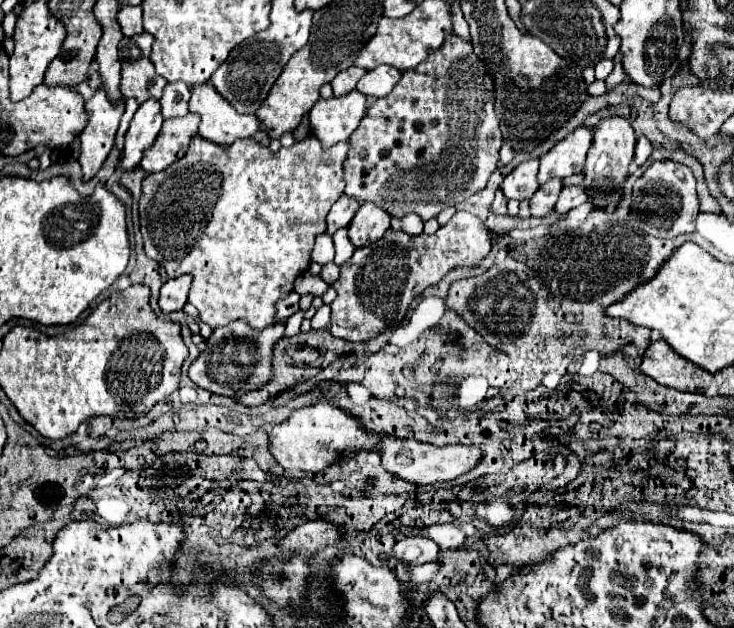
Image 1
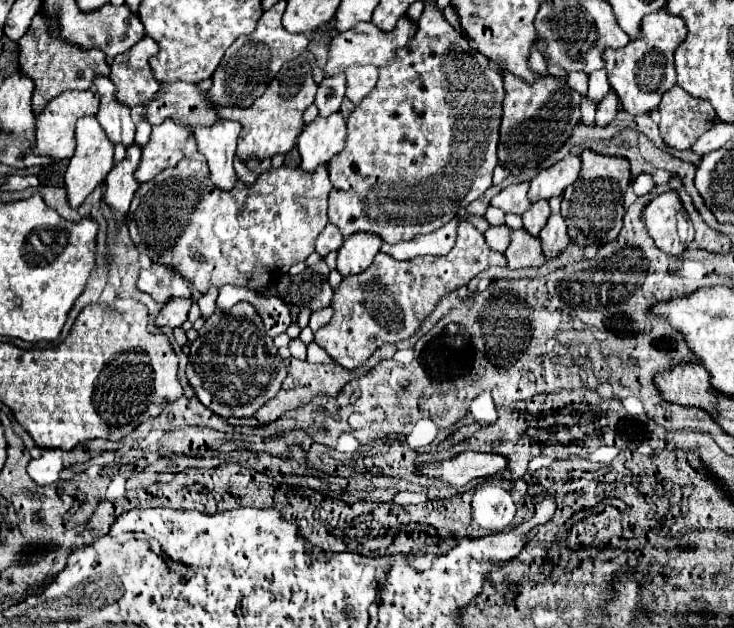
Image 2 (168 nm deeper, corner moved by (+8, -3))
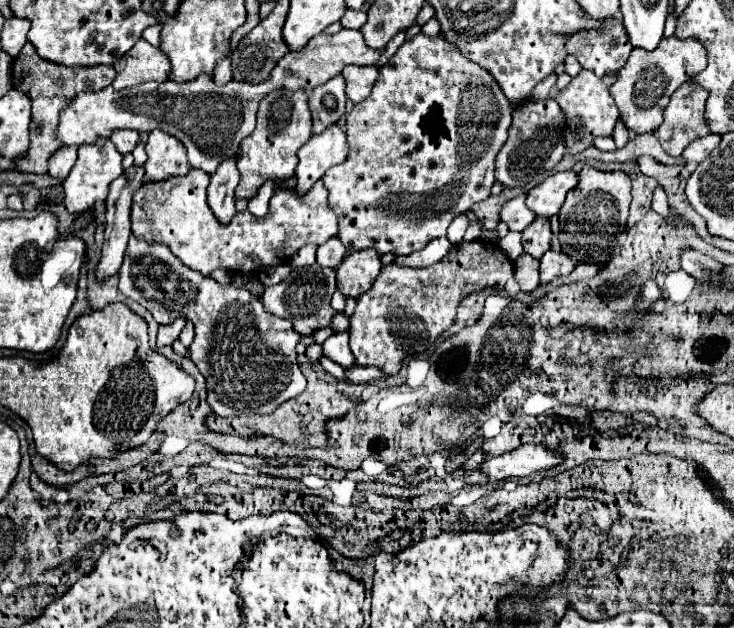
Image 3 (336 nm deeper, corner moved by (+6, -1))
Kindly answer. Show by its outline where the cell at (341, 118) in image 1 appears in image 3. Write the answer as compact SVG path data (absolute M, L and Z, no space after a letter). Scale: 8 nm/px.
M338 124L330 126L324 134L314 134L298 150L296 192L306 194L324 176L328 168L344 162L346 152L348 152L346 134Z

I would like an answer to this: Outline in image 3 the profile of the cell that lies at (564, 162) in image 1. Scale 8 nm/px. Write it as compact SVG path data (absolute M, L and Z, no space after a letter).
M568 170L568 172L558 172L554 176L548 176L542 184L532 188L526 198L526 206L536 212L538 216L552 218L558 216L566 194L578 184L578 176Z

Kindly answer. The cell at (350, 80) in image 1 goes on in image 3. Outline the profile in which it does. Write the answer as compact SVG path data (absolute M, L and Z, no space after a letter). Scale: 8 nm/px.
M336 76L316 90L308 92L308 106L312 114L312 132L322 134L344 116L344 78Z

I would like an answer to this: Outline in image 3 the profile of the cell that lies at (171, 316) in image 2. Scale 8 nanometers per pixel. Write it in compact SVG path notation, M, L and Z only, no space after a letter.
M180 318L180 320L176 320L176 322L168 324L168 326L160 326L156 344L158 344L158 346L172 346L172 344L174 344L174 340L180 336L180 332L182 332L184 324L186 324L186 322Z

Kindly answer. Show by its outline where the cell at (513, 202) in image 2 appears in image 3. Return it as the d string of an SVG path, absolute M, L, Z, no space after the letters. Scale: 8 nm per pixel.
M518 196L504 204L500 218L502 218L502 222L508 224L508 228L512 232L522 232L526 226L530 226L536 220L536 214L532 214L532 210L528 210L528 206L524 204L524 196Z

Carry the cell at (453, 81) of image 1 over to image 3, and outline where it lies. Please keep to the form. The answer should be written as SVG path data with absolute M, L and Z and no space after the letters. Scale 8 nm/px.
M422 32L418 36L414 36L412 42L404 42L398 52L390 58L390 62L386 66L380 68L378 72L378 80L376 86L372 88L372 94L368 98L364 98L362 102L358 102L352 112L346 116L346 136L348 136L348 156L340 166L330 168L322 182L324 188L328 190L328 204L330 208L336 212L338 222L340 222L340 232L338 232L338 240L350 250L366 250L372 248L376 250L380 256L382 254L394 254L394 256L408 256L416 250L422 250L430 240L446 236L446 228L450 226L450 222L458 216L468 212L476 202L482 202L490 196L490 188L496 182L494 180L494 162L496 162L496 154L500 152L500 148L506 144L508 138L508 126L512 122L512 110L510 110L510 102L508 98L504 98L504 92L496 86L494 78L484 72L484 68L476 66L474 62L468 62L454 46L448 46L448 42L444 42L444 38L434 36L424 36Z

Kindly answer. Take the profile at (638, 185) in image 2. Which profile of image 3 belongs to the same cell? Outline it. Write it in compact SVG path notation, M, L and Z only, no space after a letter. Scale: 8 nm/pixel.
M660 186L654 190L654 200L652 200L652 208L666 220L666 222L672 222L674 220L674 214L664 198L664 190L660 190Z

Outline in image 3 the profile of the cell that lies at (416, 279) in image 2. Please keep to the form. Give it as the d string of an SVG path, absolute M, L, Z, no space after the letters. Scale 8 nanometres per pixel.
M460 242L450 256L428 268L396 266L394 262L388 264L380 272L378 282L356 302L356 312L350 324L350 350L356 358L356 364L376 366L386 374L398 374L404 358L426 354L428 348L434 346L434 342L440 338L440 334L456 322L456 308L466 296L482 292L486 288L502 292L512 274L514 262L500 250L500 246L490 246L484 242Z

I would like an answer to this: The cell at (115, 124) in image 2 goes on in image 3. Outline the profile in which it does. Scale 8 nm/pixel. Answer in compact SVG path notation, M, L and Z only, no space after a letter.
M116 130L116 134L112 134L110 140L120 154L130 154L136 148L136 144L140 142L140 134L132 130Z

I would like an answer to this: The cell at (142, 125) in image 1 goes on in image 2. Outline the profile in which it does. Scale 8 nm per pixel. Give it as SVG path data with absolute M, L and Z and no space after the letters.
M132 142L126 148L124 160L114 164L110 174L106 176L104 200L114 208L118 220L124 220L124 216L128 212L128 206L130 206L130 200L132 200L134 192L138 190L138 182L134 178L134 170L138 168L140 152L142 152L142 146Z

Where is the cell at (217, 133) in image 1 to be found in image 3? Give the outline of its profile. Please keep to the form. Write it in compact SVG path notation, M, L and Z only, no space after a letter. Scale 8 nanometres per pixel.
M228 160L220 164L220 168L210 176L208 206L220 224L230 224L230 220L236 214L234 190L238 186L238 178L240 176L236 170L236 160Z

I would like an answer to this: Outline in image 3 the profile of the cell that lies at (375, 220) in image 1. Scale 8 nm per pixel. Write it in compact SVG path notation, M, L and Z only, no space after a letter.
M360 250L348 254L338 266L338 290L346 298L358 300L366 290L372 288L380 274L380 268L380 256L374 250Z

